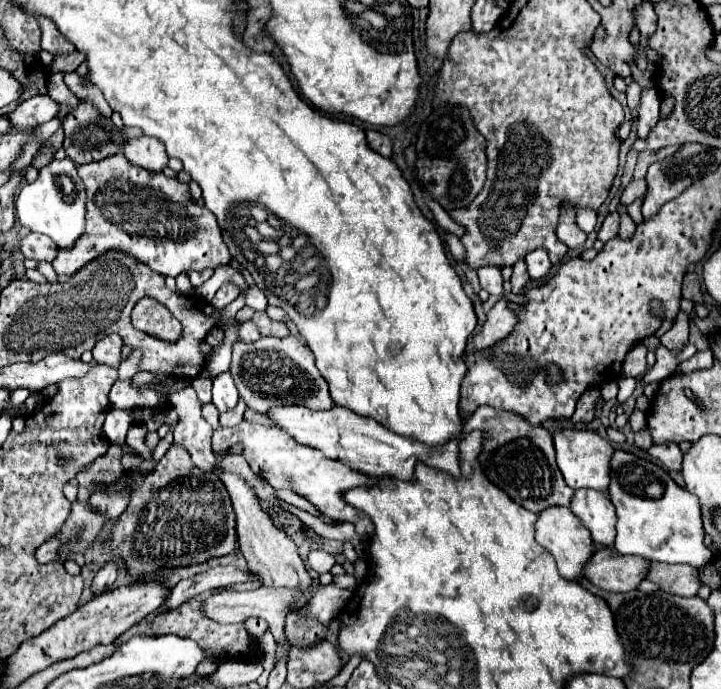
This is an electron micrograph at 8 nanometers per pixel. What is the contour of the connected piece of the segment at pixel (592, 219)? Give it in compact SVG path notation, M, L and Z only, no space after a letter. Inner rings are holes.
M577 211L577 225L585 231L585 233L591 233L597 225L597 215L593 211Z

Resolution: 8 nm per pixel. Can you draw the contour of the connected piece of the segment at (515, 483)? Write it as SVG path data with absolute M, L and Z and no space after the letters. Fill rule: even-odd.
M481 405L465 421L465 431L469 433L473 429L487 431L487 441L483 445L483 455L479 457L479 461L487 477L499 489L503 489L513 501L517 501L519 505L523 505L533 513L539 513L551 505L565 505L565 507L569 505L573 489L565 485L565 479L557 469L553 441L545 427L533 425L525 417L513 411L499 411L491 405Z

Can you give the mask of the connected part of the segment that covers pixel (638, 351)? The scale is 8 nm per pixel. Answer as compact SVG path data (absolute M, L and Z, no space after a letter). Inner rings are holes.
M635 345L627 353L627 357L623 361L623 367L621 367L623 369L623 375L627 375L627 377L639 377L639 375L643 375L645 369L647 369L645 353L647 353L647 349L643 345Z

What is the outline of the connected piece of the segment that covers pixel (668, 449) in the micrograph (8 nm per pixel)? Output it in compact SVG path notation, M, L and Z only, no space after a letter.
M675 443L653 445L653 447L649 449L649 455L651 455L651 457L657 457L659 461L663 461L669 469L675 469L675 471L679 471L679 469L681 469L683 453L681 453L681 449L679 449Z

